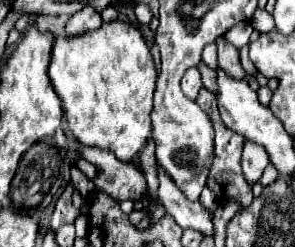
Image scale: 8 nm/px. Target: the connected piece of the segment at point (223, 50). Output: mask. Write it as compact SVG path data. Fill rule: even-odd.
M224 35L216 39L216 45L218 45L218 67L224 69L230 77L242 79L244 77L244 69L242 69L240 59L238 59L238 49L234 45L230 45L224 39Z

